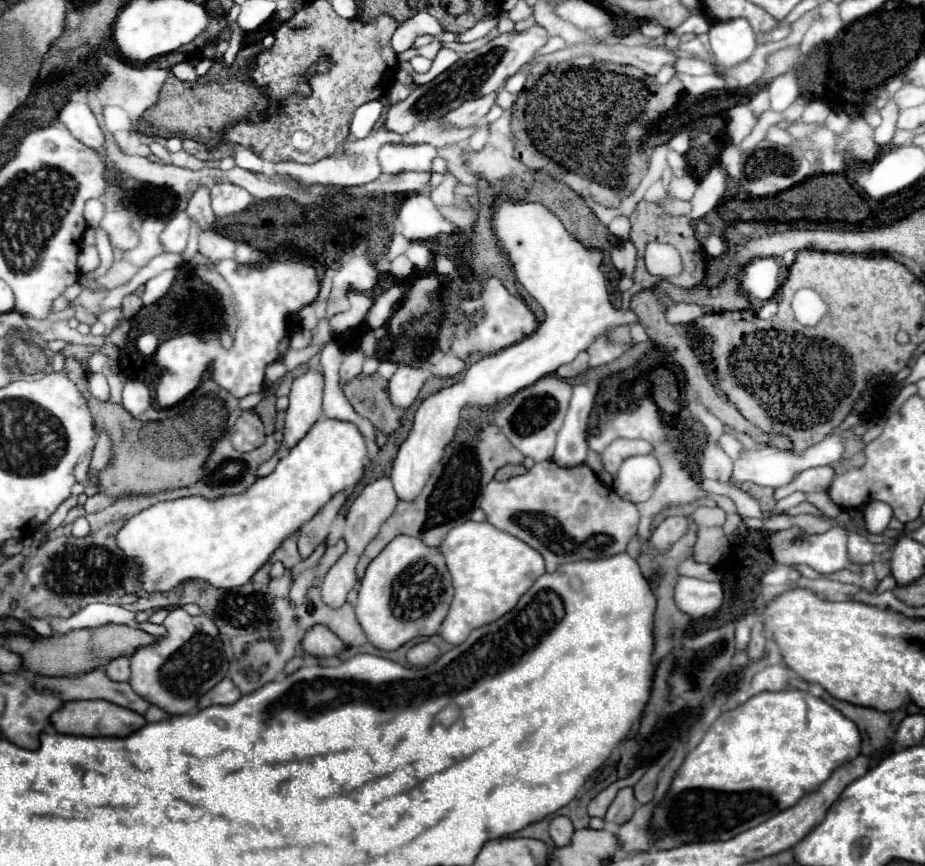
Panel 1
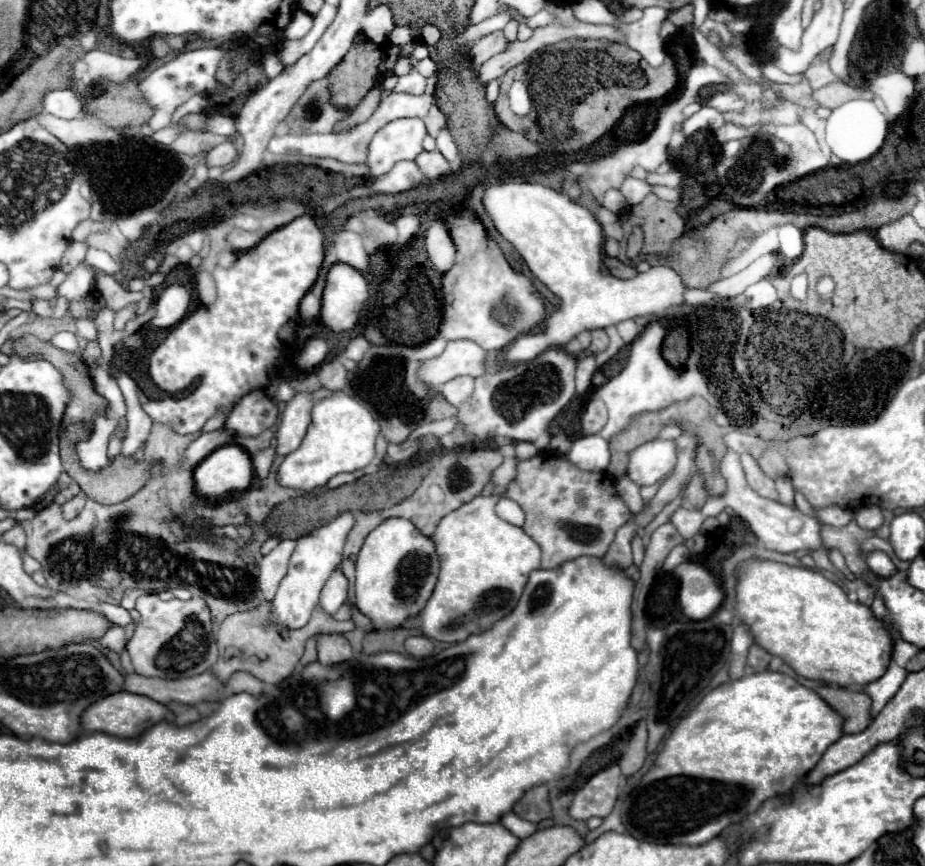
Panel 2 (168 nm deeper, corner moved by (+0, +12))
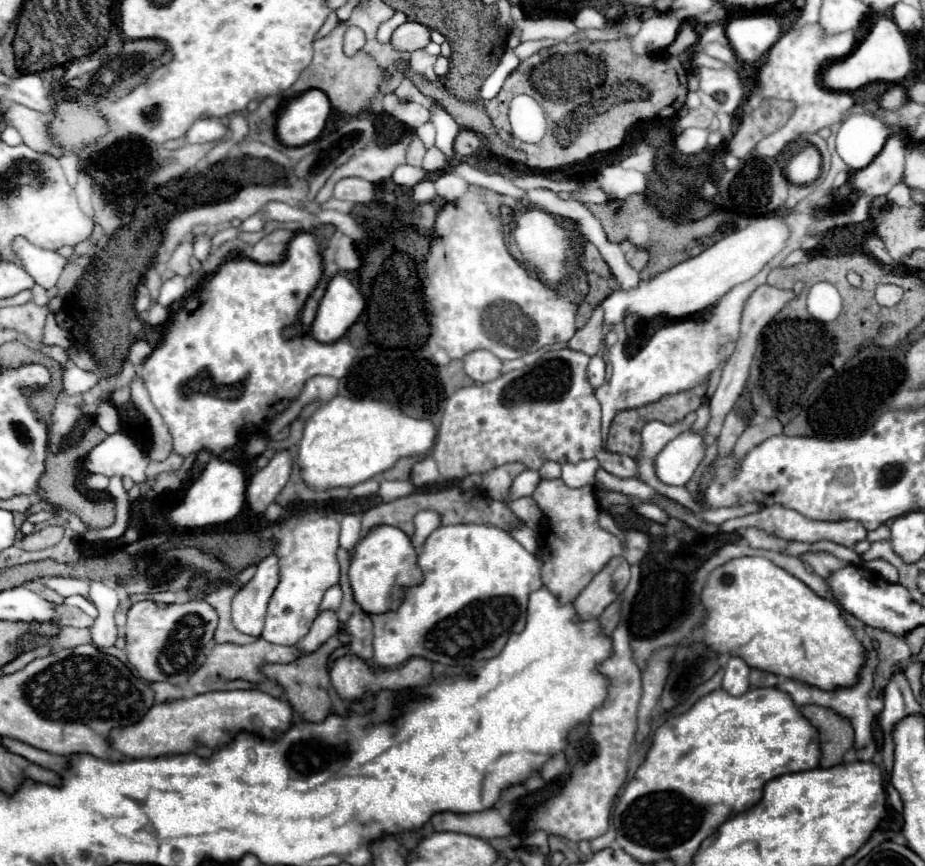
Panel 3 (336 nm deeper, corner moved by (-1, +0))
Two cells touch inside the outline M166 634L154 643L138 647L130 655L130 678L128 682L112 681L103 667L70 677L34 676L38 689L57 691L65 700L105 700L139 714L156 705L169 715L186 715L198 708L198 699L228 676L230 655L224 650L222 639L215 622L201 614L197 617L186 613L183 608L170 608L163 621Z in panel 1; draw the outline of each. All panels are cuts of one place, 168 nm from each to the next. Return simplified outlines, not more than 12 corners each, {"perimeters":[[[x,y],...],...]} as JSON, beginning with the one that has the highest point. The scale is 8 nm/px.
{"perimeters":[[[170,608],[130,655],[133,691],[186,715],[228,676],[215,622]],[[103,667],[70,677],[34,676],[65,700],[105,700],[139,714],[152,703]]]}

